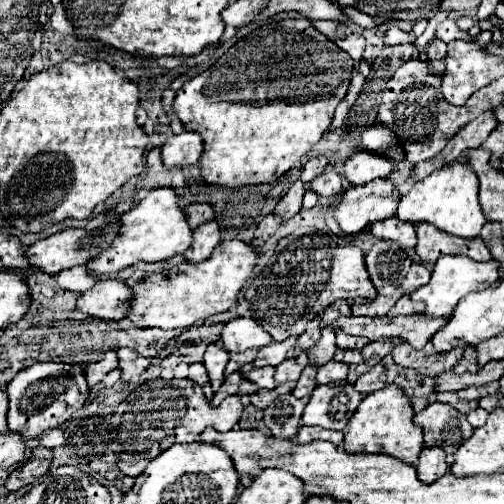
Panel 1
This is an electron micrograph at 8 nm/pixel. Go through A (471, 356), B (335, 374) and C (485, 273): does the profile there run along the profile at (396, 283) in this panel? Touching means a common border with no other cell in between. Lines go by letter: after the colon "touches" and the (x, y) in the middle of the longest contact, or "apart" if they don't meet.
A: apart
B: apart
C: touches (423, 285)

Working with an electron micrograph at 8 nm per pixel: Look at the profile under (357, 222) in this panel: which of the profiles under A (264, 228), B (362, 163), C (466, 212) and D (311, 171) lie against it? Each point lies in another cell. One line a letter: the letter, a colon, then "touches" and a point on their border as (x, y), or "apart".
A: apart
B: touches (369, 183)
C: touches (396, 206)
D: apart

